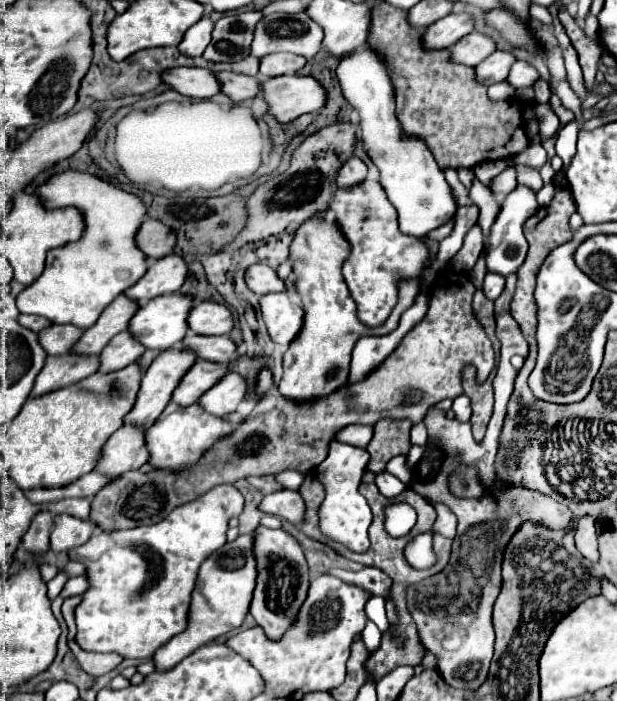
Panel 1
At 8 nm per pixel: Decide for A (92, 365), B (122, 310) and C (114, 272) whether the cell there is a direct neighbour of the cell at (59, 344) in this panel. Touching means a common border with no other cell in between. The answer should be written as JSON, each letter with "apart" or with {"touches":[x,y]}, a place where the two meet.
{"A":{"touches":[59,355]},"B":{"touches":[77,340]},"C":{"touches":[70,324]}}

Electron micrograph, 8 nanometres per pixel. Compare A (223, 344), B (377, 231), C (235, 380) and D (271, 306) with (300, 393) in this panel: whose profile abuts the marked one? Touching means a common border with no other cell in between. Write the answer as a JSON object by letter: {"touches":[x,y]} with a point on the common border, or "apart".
{"A":"apart","B":{"touches":[350,291]},"C":"apart","D":{"touches":[301,328]}}

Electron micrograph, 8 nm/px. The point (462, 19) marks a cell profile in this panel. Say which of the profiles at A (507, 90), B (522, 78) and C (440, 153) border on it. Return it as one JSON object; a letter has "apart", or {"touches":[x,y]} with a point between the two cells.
{"A":"apart","B":"apart","C":{"touches":[430,47]}}

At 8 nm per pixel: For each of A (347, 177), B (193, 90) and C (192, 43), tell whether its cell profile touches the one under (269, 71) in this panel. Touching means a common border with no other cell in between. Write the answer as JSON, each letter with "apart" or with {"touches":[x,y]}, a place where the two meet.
{"A":"apart","B":"apart","C":"apart"}

